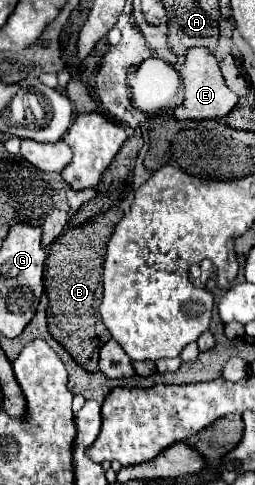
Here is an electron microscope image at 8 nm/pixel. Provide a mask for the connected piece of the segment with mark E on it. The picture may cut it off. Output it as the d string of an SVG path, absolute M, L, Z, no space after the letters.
M193 48L193 50L187 50L185 54L185 62L179 70L181 78L183 78L183 102L173 110L175 118L179 120L209 120L209 118L223 118L227 116L233 106L237 104L239 96L233 94L225 80L223 80L223 74L219 70L219 64L215 60L215 56L205 50L205 48Z

